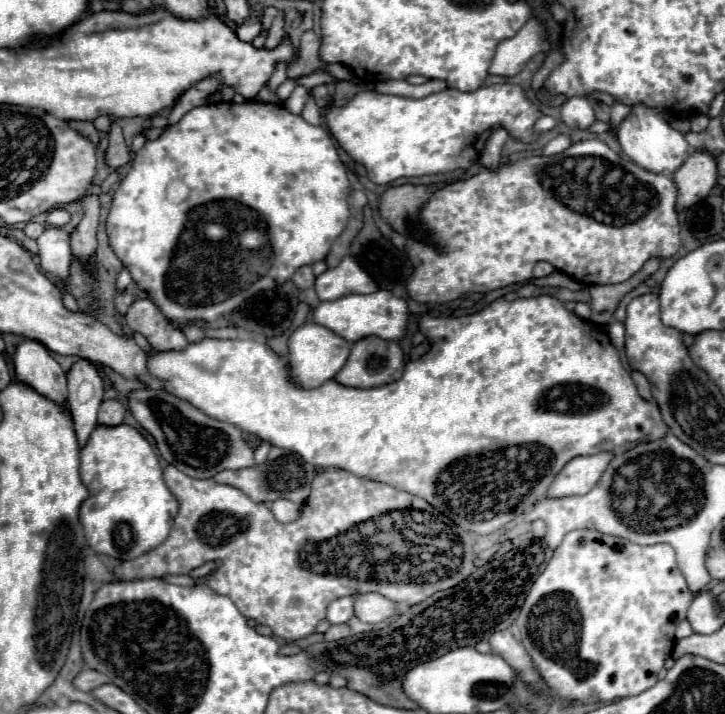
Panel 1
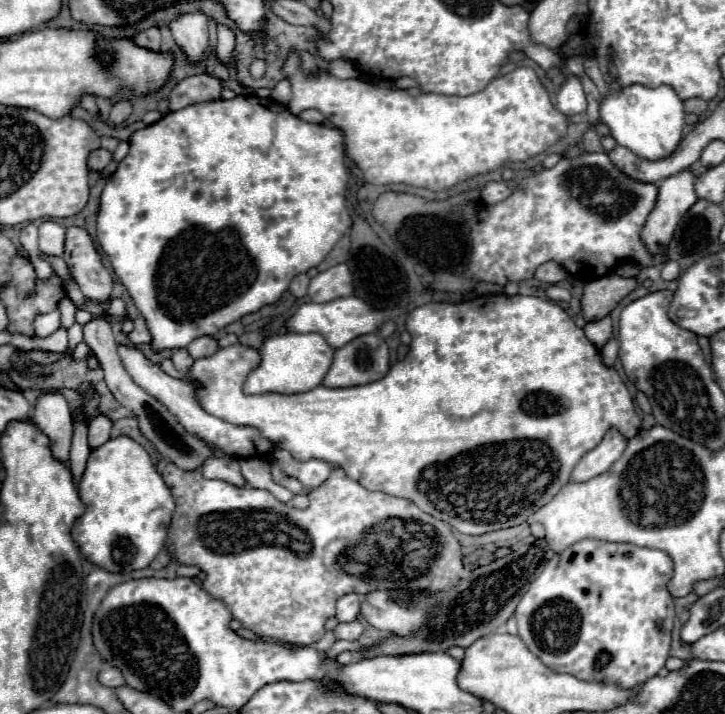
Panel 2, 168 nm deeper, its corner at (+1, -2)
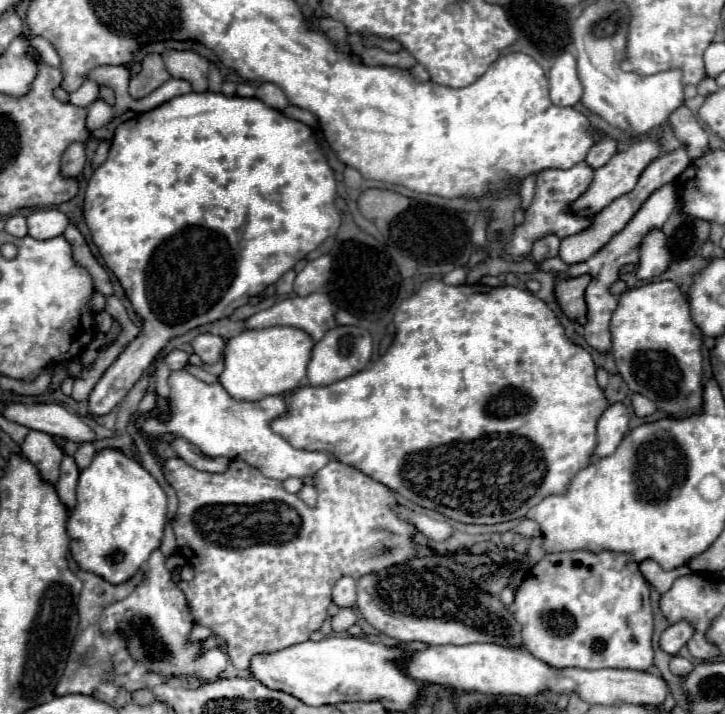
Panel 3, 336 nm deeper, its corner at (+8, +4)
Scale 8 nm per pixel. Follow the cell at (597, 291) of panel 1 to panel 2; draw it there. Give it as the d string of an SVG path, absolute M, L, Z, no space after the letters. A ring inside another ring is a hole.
M607 273L599 279L585 283L581 297L581 311L585 321L599 321L607 317L615 305L637 287L635 279L625 279L615 273Z

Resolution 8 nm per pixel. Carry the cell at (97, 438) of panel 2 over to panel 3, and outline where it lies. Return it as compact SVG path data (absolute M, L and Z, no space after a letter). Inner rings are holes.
M90 441L80 443L80 445L78 445L78 451L76 451L76 455L74 455L78 467L80 467L80 469L88 467L90 461L92 461L92 457L94 457L94 443L90 443Z

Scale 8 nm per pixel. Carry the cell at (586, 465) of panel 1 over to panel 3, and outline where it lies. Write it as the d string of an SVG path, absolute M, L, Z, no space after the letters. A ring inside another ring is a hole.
M622 403L610 405L598 421L598 445L592 453L592 461L612 455L618 443L624 439L626 431L628 431L628 409Z

